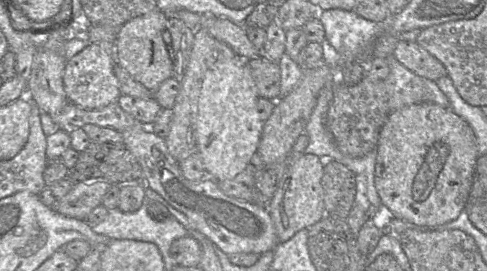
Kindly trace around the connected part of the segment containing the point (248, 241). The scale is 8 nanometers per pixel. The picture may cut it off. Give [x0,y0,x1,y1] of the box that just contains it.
[120,127,279,255]

